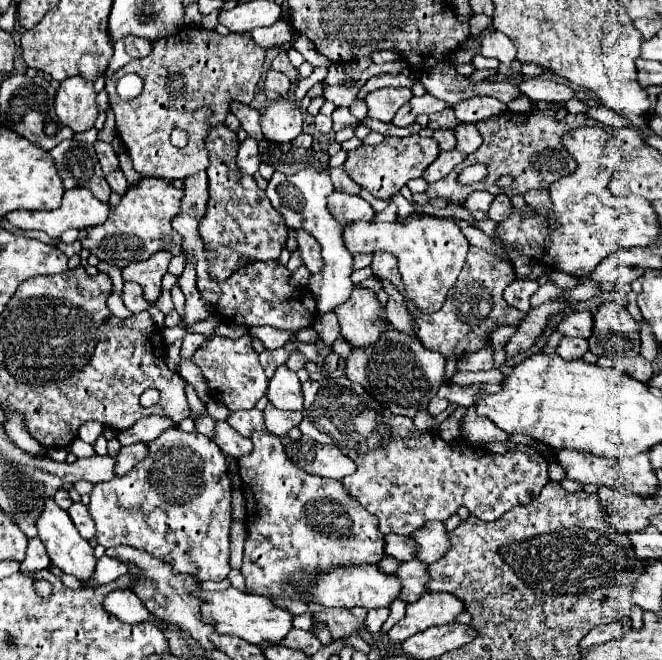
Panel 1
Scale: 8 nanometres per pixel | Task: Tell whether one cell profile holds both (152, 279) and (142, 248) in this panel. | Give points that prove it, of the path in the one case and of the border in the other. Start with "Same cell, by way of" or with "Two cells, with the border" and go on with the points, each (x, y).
Two cells, with the border (121, 269), (130, 264), (147, 260), (152, 254), (159, 251), (170, 251), (173, 255)

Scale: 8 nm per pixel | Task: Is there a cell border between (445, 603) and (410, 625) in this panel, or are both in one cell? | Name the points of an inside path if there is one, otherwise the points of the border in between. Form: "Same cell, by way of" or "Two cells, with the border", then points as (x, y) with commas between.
Same cell, by way of (442, 616)

